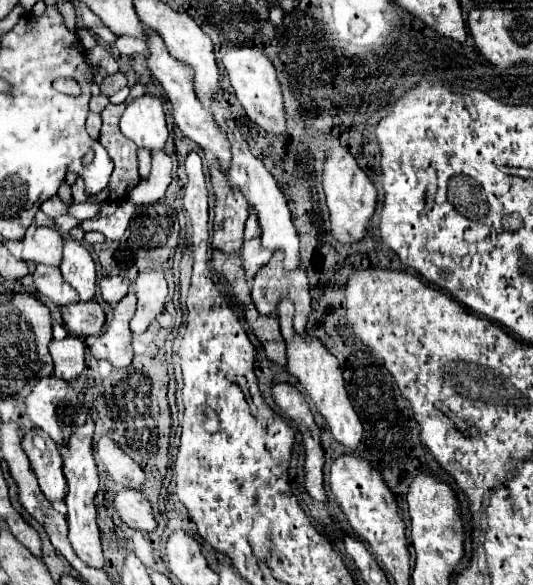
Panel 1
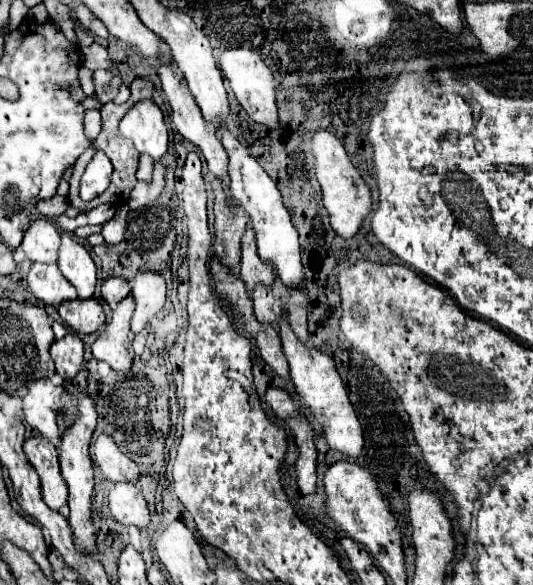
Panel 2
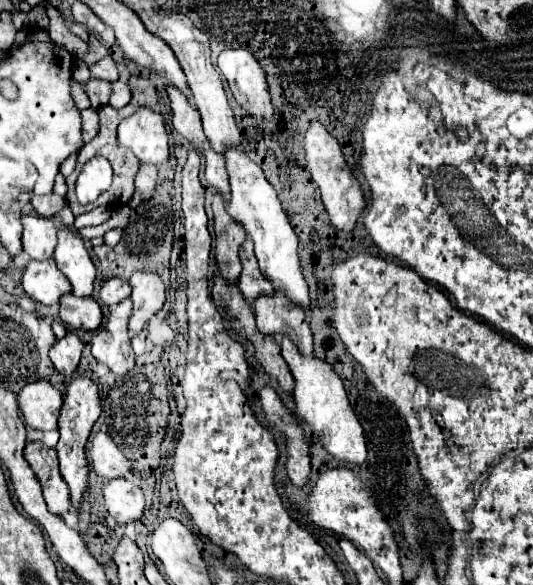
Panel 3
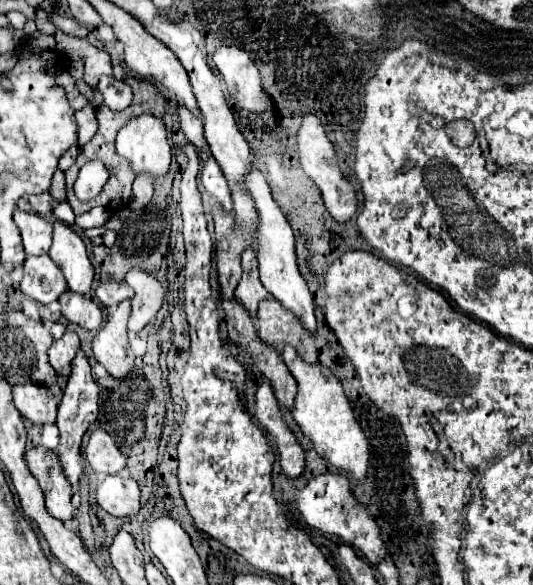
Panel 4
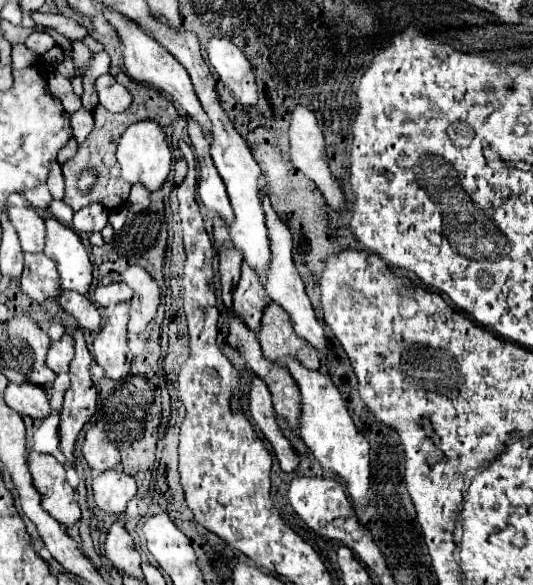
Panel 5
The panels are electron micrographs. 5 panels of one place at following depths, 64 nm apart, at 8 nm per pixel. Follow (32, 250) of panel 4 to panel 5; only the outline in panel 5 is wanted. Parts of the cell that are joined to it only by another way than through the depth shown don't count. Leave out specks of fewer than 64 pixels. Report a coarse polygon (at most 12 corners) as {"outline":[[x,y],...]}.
{"outline":[[8,206],[24,252],[44,250],[44,216]]}

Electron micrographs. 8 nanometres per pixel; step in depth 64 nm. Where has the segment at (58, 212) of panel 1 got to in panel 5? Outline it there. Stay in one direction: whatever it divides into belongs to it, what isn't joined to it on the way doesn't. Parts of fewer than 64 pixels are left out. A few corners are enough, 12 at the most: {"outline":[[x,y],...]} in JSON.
{"outline":[[44,184],[28,190],[26,200],[34,208],[46,210],[52,196]]}

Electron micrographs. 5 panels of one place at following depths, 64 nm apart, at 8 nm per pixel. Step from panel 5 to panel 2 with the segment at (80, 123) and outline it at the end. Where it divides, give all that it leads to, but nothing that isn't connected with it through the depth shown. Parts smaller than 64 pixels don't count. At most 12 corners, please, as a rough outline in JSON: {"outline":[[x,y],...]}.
{"outline":[[88,110],[84,130],[90,140],[100,132],[100,112]]}

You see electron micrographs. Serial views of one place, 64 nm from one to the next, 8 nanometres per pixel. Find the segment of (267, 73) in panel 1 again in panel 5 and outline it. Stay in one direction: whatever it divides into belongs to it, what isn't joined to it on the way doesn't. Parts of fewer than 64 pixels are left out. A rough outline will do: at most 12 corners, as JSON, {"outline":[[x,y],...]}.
{"outline":[[230,40],[208,42],[208,58],[242,106],[256,106],[256,74]]}

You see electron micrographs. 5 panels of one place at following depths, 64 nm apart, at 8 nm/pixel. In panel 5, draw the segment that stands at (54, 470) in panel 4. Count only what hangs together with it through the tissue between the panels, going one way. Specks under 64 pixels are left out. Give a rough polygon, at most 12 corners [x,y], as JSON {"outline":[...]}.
{"outline":[[30,452],[28,468],[44,510],[62,526],[80,520],[64,466]]}

